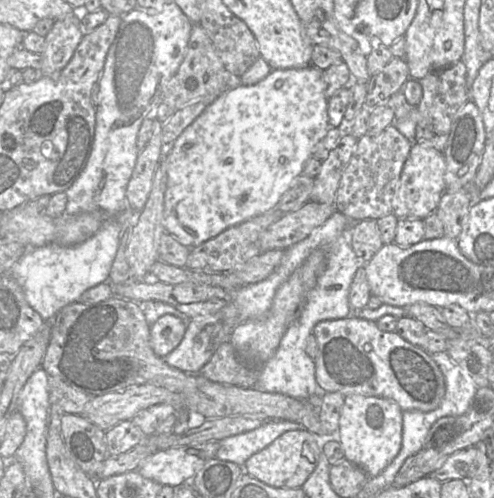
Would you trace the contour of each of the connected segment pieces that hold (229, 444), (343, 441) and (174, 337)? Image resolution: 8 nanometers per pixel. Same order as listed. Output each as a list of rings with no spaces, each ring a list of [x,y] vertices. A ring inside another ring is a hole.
[[[268,420],[252,431],[220,440],[216,457],[243,467],[251,456],[271,445],[281,435],[302,429],[303,425],[297,426],[290,421]]]
[[[347,395],[336,433],[345,459],[362,468],[370,478],[377,476],[396,458],[402,447],[402,421],[403,410],[391,399]]]
[[[166,314],[160,317],[150,329],[151,346],[155,354],[165,358],[181,343],[187,324],[181,318]]]

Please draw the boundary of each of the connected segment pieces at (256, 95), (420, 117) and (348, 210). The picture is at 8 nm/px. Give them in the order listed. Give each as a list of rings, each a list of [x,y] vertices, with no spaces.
[[[313,65],[274,69],[256,84],[228,89],[171,146],[165,147],[167,184],[163,226],[166,233],[182,245],[194,248],[229,227],[275,209],[292,180],[301,174],[314,145],[330,127],[322,71]]]
[[[458,62],[428,73],[419,81],[422,98],[417,106],[417,126],[414,143],[432,147],[443,152],[457,112],[470,100],[470,88],[467,85],[466,66]]]
[[[392,124],[377,135],[365,134],[358,139],[356,149],[339,182],[334,201],[336,211],[345,214],[353,222],[378,219],[391,214],[397,183],[412,145],[413,142]]]

